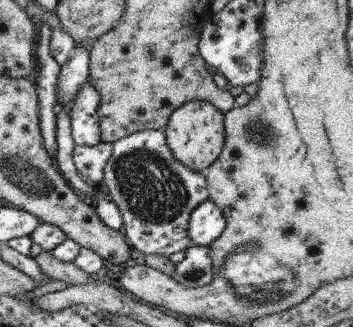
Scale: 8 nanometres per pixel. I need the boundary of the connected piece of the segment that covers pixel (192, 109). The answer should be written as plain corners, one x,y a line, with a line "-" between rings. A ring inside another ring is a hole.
189,101
181,107
177,107
163,128
165,143
179,163
183,163
187,169
205,173
208,167
217,159
224,140
223,114
219,113
212,103
204,101

